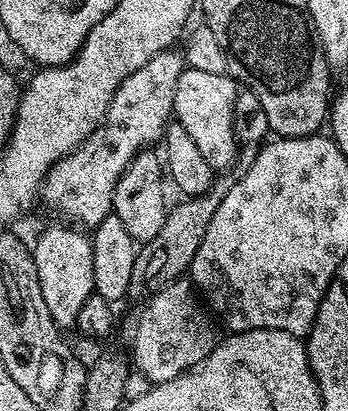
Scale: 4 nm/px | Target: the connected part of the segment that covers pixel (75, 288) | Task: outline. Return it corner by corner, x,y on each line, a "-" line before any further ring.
69,223
49,225
37,237
37,246
32,246
35,268
43,291
44,302
51,311
51,318
60,327
76,326
83,303
93,294
95,283
95,259
93,242
80,233
80,228

